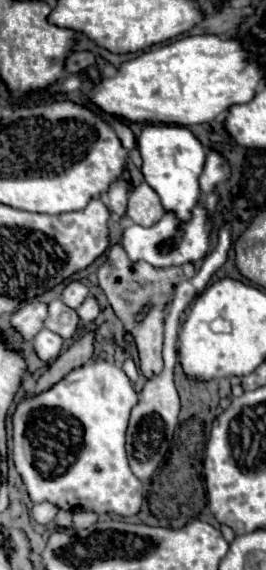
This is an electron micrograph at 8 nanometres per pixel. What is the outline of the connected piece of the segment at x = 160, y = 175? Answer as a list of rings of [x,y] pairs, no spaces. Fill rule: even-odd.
[[[146,125],[138,137],[138,151],[142,155],[144,179],[158,193],[164,211],[172,213],[182,223],[190,221],[192,209],[202,199],[198,187],[198,177],[206,161],[202,143],[188,129],[178,125]]]

